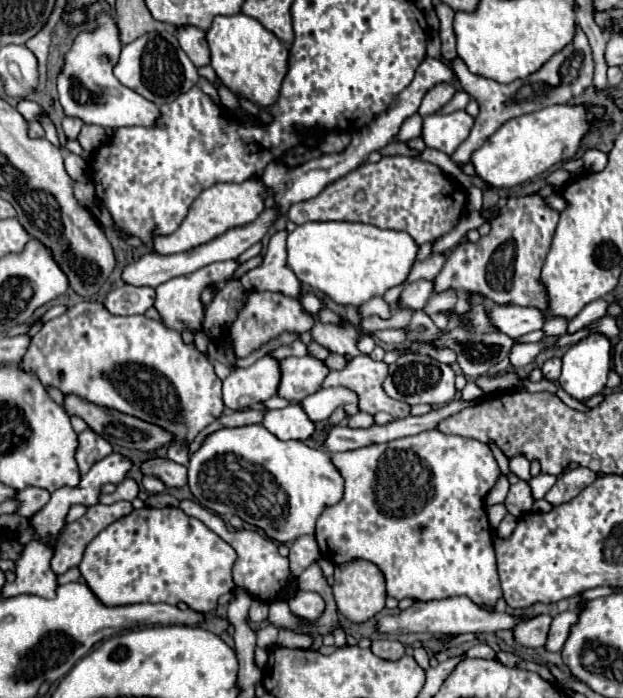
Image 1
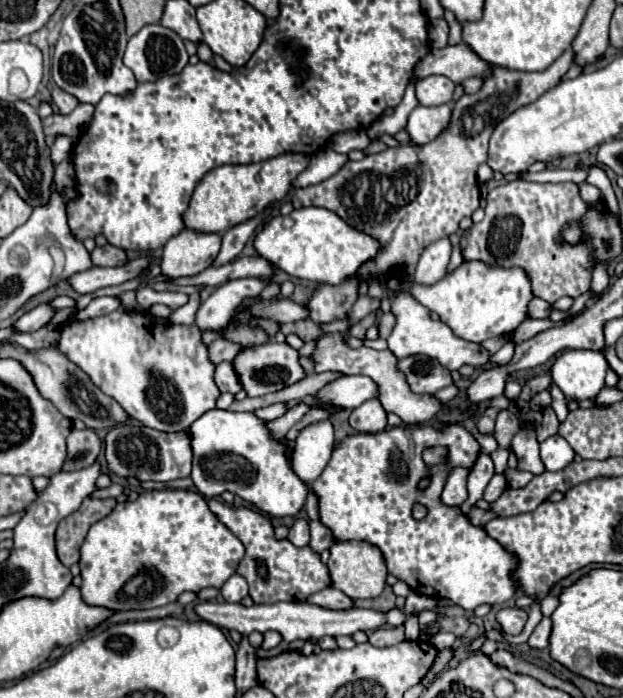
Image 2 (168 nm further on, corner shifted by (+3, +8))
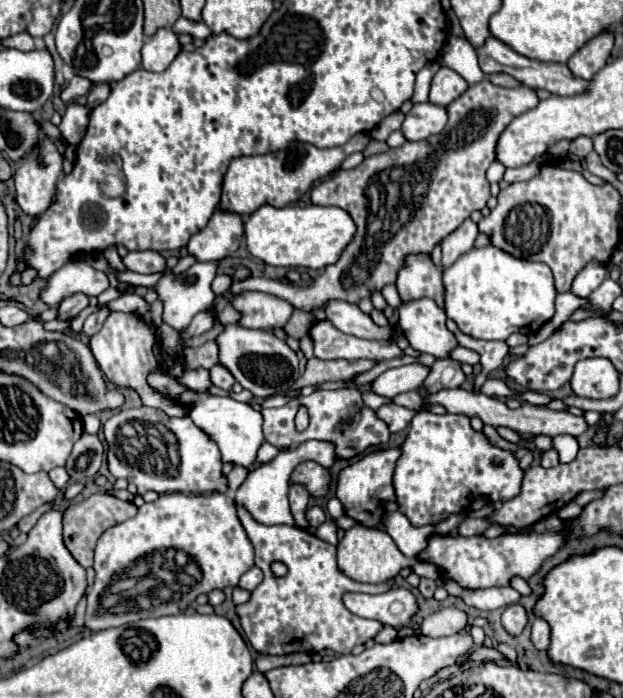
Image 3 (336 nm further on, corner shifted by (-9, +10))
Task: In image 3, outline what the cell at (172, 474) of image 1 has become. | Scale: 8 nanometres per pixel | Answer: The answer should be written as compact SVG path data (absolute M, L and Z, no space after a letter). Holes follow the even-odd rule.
M148 406L128 408L104 422L104 436L108 442L110 474L134 482L140 496L148 490L158 494L228 492L228 480L222 474L222 456L216 442L190 418L172 418Z

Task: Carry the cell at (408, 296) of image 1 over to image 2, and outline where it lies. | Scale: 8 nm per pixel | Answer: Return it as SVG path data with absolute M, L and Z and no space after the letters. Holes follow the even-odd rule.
M440 238L432 242L432 246L428 246L420 256L420 262L414 272L414 282L422 286L432 286L432 282L438 282L440 278L444 278L446 266L450 262L450 252L452 252L452 246L448 238Z

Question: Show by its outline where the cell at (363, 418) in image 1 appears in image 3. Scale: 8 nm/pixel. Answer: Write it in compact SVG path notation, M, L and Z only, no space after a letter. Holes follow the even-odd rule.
M386 404L380 410L376 410L376 414L388 424L390 432L402 432L410 424L410 420L416 412L402 408L402 406L396 406L396 404Z

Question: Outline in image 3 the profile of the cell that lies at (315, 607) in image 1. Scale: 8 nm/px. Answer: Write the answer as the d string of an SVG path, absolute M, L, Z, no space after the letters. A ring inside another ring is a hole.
M392 588L384 594L344 594L346 608L362 618L404 628L418 612L416 594L408 588Z

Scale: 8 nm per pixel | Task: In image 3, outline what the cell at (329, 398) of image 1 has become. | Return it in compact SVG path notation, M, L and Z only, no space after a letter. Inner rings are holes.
M408 364L408 366L400 366L400 368L392 368L386 370L384 374L380 374L374 382L372 382L372 390L380 396L388 396L394 398L400 392L408 392L408 390L418 390L424 382L424 378L428 376L430 366L424 364Z

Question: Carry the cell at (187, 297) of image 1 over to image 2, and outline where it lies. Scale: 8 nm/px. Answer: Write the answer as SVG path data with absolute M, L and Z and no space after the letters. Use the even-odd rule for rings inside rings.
M184 230L168 240L160 260L162 276L176 280L186 276L196 276L210 268L220 252L218 234L196 234Z

